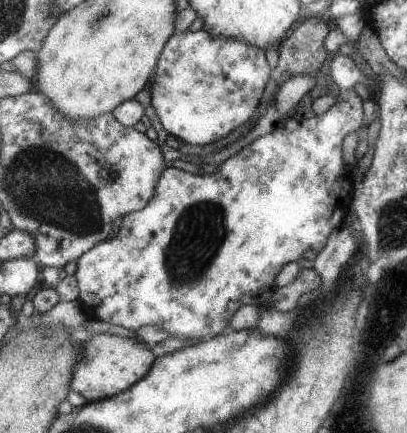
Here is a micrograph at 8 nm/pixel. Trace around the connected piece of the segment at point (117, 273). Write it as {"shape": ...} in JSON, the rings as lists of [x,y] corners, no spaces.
{"shape":[[[343,89],[340,101],[332,106],[330,111],[318,114],[310,119],[294,119],[294,116],[281,121],[268,135],[259,137],[256,141],[244,146],[239,152],[229,157],[218,165],[212,174],[193,175],[182,169],[168,166],[161,181],[158,182],[157,193],[153,201],[144,209],[125,215],[122,229],[119,234],[111,240],[106,240],[92,250],[87,251],[80,259],[77,259],[77,270],[75,278],[78,282],[80,293],[78,299],[87,307],[91,316],[104,320],[105,322],[120,325],[126,329],[137,330],[144,326],[156,326],[166,330],[172,338],[190,340],[194,345],[201,340],[219,336],[228,327],[232,317],[244,307],[244,305],[255,305],[261,311],[272,309],[272,299],[278,289],[276,277],[284,269],[284,265],[298,261],[308,249],[321,252],[328,243],[330,234],[344,225],[348,211],[350,211],[351,196],[353,193],[353,171],[344,157],[343,143],[352,132],[358,132],[365,119],[365,105],[356,93],[356,89]]]}

